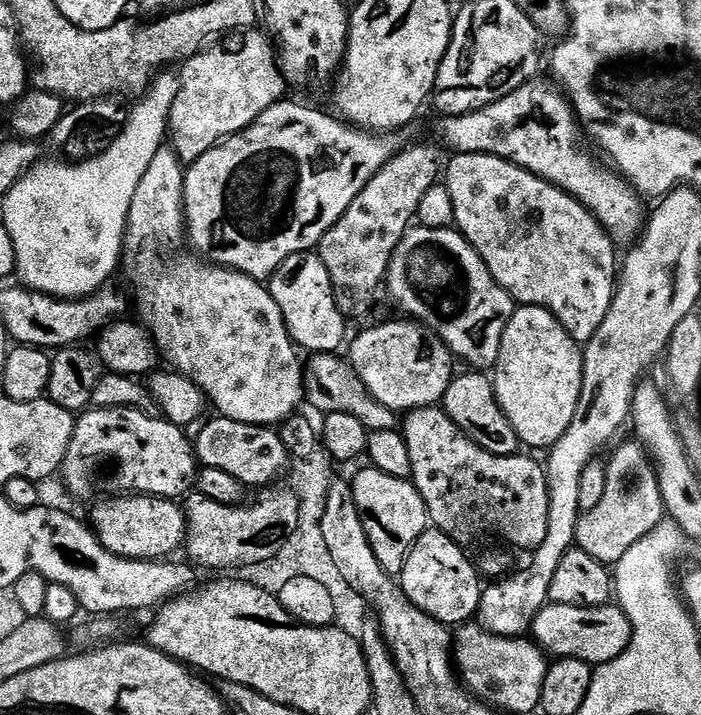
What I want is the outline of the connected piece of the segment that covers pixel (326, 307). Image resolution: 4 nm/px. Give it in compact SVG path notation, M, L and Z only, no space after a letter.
M299 252L270 277L270 291L274 302L278 302L278 310L282 310L282 318L288 327L288 334L293 344L304 348L308 354L335 353L344 340L344 315L338 310L338 302L334 298L335 286L330 282L330 270L326 270L326 262L315 252Z

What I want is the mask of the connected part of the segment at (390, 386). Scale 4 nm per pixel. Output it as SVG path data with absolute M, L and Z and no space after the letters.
M408 318L399 319L389 324L376 324L358 333L346 356L353 371L378 403L399 414L407 414L415 408L431 408L443 401L454 378L454 357L424 325Z

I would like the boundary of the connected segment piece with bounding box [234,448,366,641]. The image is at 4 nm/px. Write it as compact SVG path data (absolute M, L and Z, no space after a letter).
M319 448L309 457L293 461L292 467L294 467L296 474L294 488L300 502L299 530L291 535L289 542L286 542L275 558L240 565L234 572L235 581L258 586L259 589L266 590L267 593L276 596L293 578L316 579L317 582L326 587L326 590L330 591L333 597L337 610L337 623L346 634L360 641L364 631L363 622L366 619L365 599L350 586L350 582L347 582L346 578L339 572L321 532L321 520L326 512L326 497L329 493L329 486L332 485L334 479L333 475L330 474L331 468L334 467L333 461L324 449Z

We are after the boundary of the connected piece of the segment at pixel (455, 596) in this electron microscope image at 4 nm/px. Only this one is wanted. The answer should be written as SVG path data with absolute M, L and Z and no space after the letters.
M429 527L410 550L398 583L404 593L428 616L445 626L467 624L480 611L481 573L468 561L461 545L444 532Z

